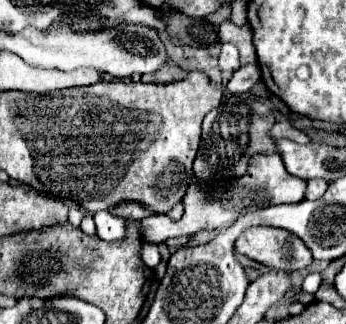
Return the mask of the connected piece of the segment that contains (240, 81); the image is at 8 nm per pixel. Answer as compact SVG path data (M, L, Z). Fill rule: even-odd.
M257 63L247 64L233 74L225 89L232 94L244 93L250 91L261 79L262 76L259 65Z

